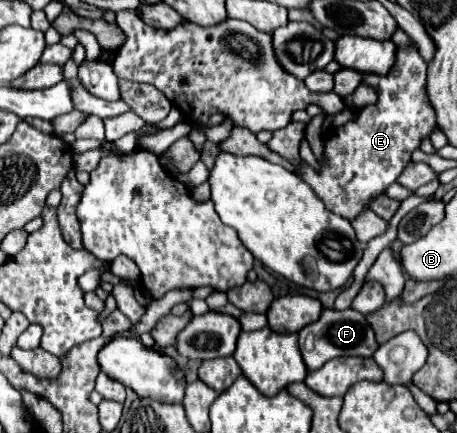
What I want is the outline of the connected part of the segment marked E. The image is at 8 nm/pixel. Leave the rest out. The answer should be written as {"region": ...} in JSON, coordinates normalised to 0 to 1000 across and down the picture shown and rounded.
{"region":[[[902,104],[902,109],[888,109],[888,113],[871,113],[867,155],[858,155],[858,164],[849,173],[832,173],[832,178],[814,173],[814,182],[805,182],[805,173],[796,173],[796,192],[818,196],[827,206],[827,238],[796,247],[779,279],[757,284],[757,289],[713,307],[718,312],[718,321],[709,326],[713,330],[713,339],[709,339],[713,372],[700,381],[700,400],[691,400],[678,381],[661,381],[652,390],[656,409],[691,446],[700,446],[700,460],[735,497],[748,497],[757,506],[775,506],[788,487],[796,487],[801,469],[814,455],[840,446],[840,436],[875,409],[875,400],[884,395],[884,386],[897,372],[902,349],[919,339],[923,316],[937,316],[954,298],[954,261],[950,261],[945,242],[937,238],[932,210],[928,210],[932,159],[937,159],[937,150],[928,145],[919,122],[910,118],[910,104]]]}

